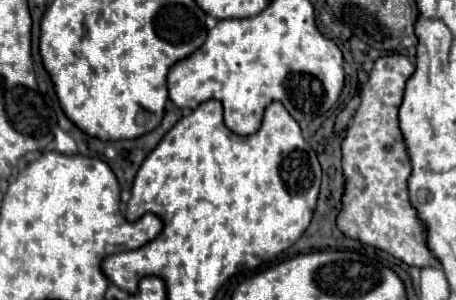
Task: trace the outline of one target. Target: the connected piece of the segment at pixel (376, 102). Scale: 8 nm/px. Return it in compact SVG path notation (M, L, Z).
M398 53L390 55L390 57L386 55L374 63L368 83L362 87L360 107L358 107L352 123L348 125L346 137L342 141L342 155L344 155L342 169L344 169L344 177L346 177L346 191L342 197L344 209L338 215L338 227L344 235L358 239L366 245L378 247L382 251L388 251L390 255L404 261L406 265L440 267L438 259L434 259L430 249L426 247L424 225L416 217L416 209L410 205L408 187L406 187L406 181L410 177L410 159L406 155L402 133L398 129L398 107L402 103L404 85L412 77L412 73L414 73L414 65L404 55L398 55Z

